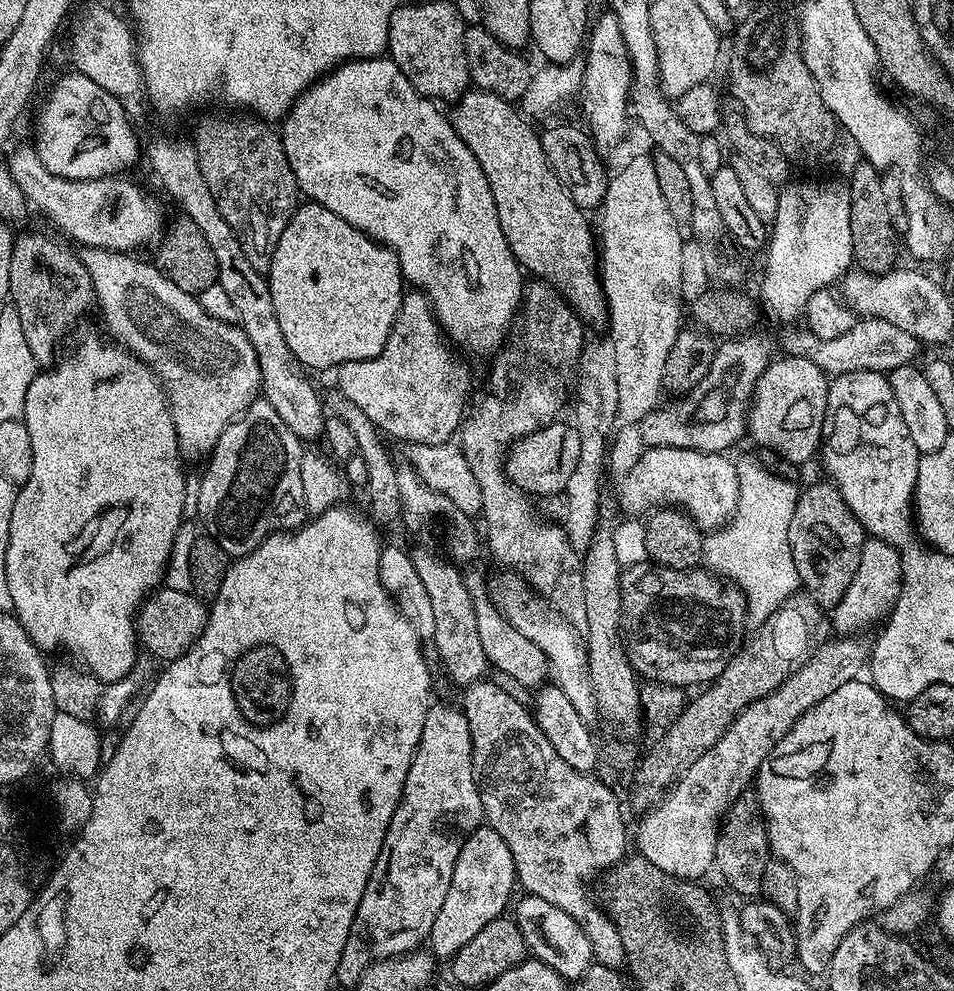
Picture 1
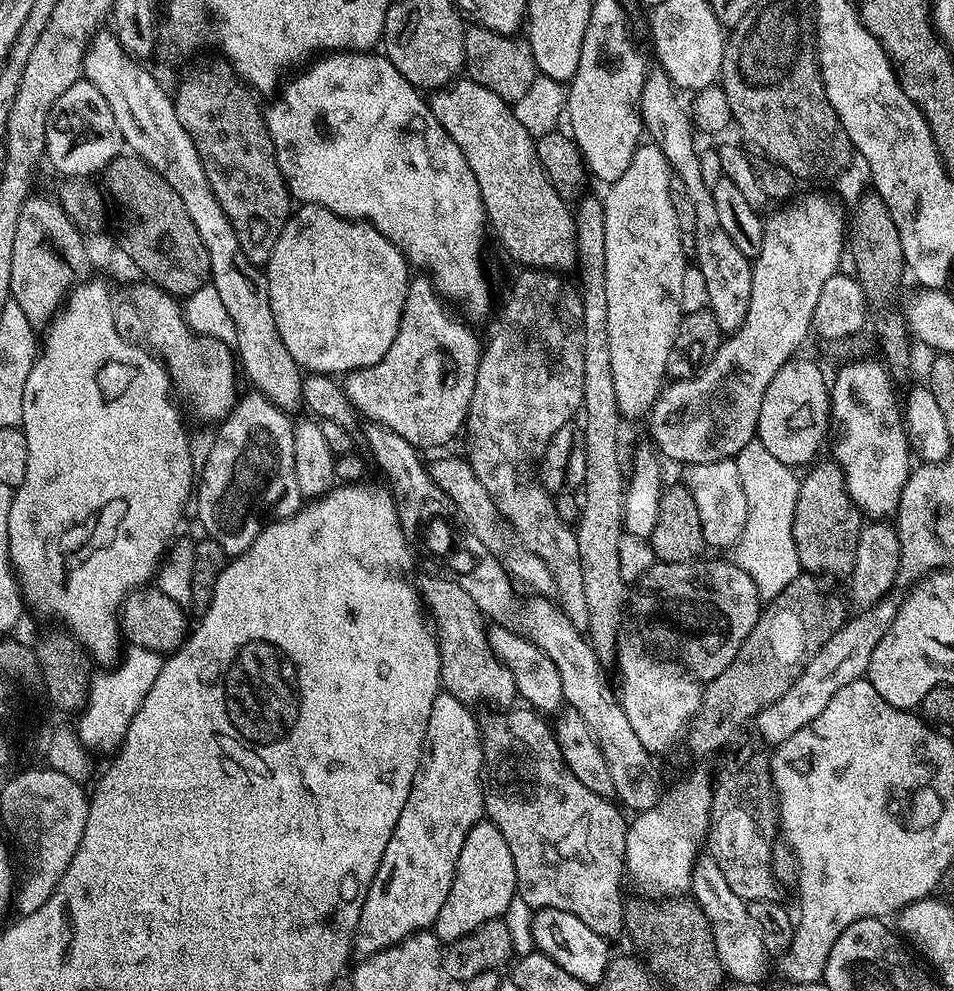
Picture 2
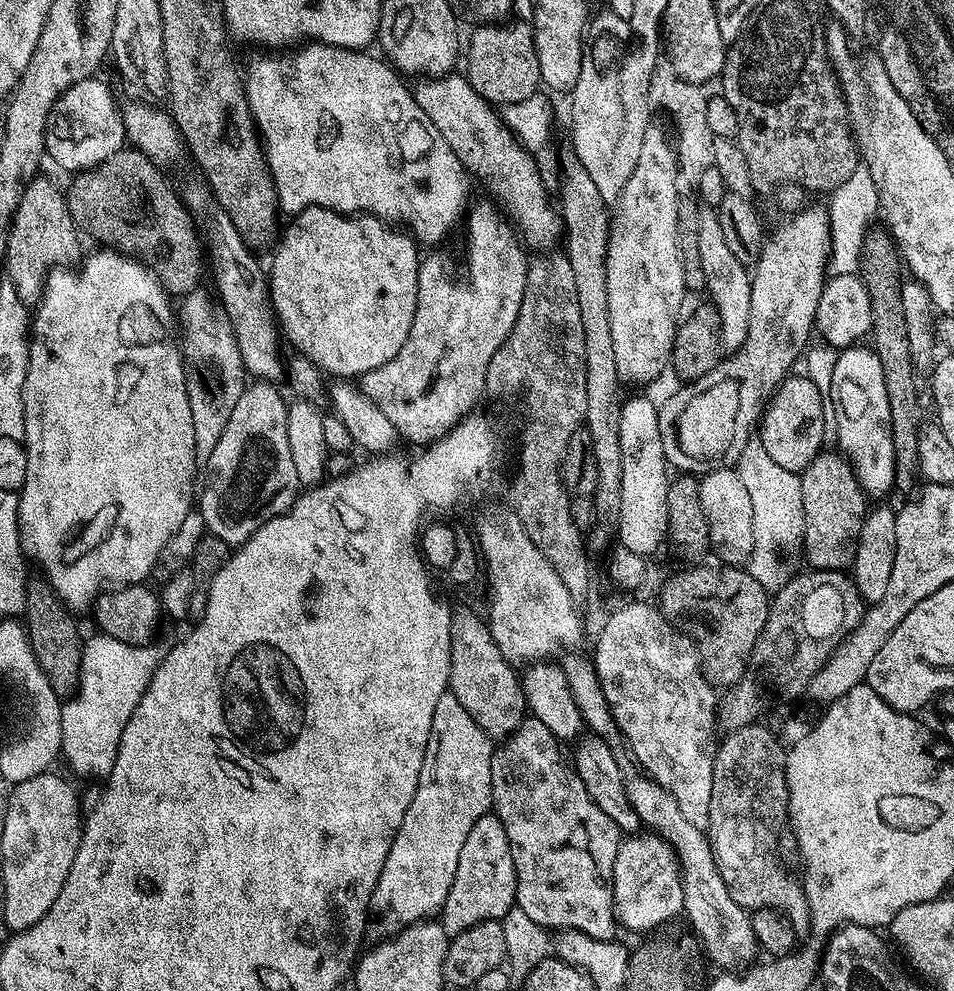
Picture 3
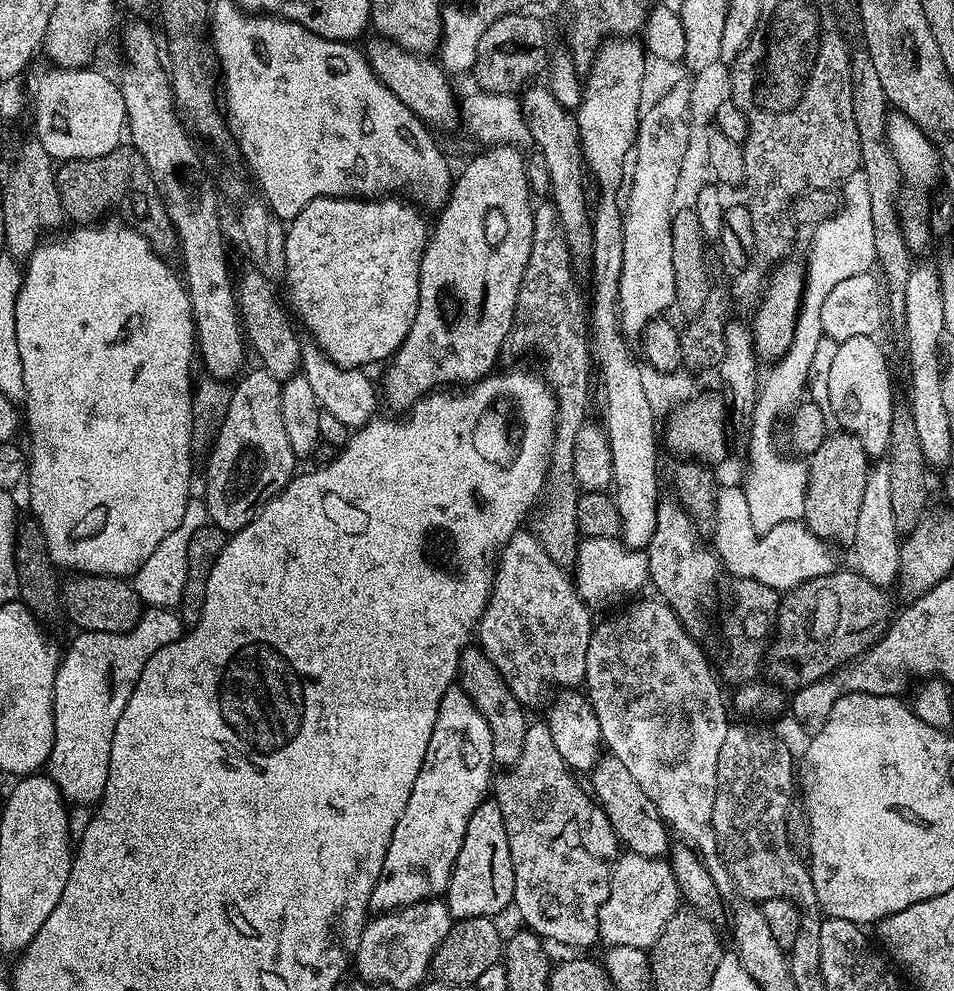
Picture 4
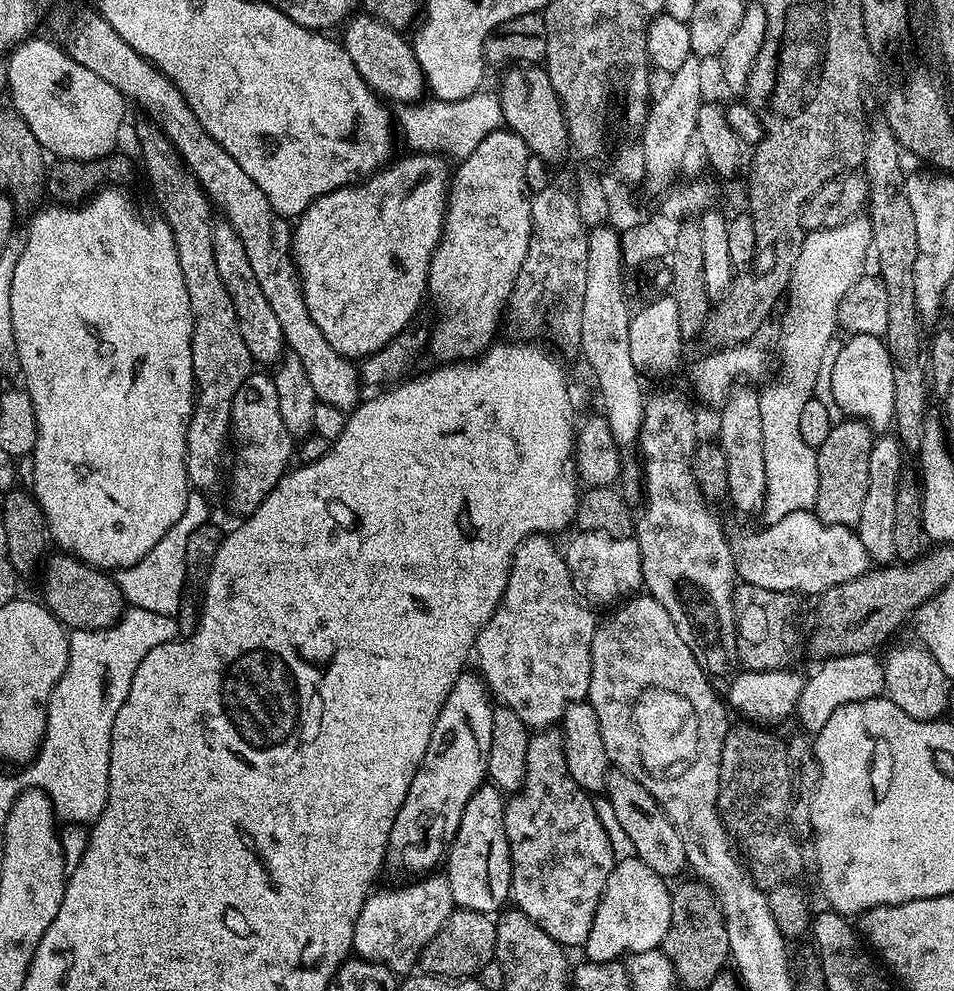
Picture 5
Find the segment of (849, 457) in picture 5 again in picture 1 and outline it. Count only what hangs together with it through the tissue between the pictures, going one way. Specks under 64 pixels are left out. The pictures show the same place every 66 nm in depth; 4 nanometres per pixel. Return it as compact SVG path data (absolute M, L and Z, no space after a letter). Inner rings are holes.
M823 483L805 487L794 506L794 514L790 517L790 554L803 591L816 599L821 608L831 610L844 597L846 586L854 579L866 533L835 484Z

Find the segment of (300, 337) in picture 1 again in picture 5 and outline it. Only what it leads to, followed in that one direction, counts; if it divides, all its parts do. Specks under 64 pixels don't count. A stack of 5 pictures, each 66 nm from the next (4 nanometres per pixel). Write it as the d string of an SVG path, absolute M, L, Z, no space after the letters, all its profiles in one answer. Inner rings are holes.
M417 152L407 154L399 160L393 159L391 163L373 172L371 176L361 179L355 184L349 184L347 188L339 188L330 194L320 196L307 210L301 212L294 224L292 233L292 257L295 260L297 274L300 276L301 290L304 292L306 309L311 318L322 330L326 341L338 352L347 358L363 358L374 354L382 346L386 346L399 332L405 331L408 324L416 316L420 308L420 299L425 299L428 285L428 267L430 258L440 241L440 235L444 229L444 212L448 209L448 189L450 187L450 164L443 155L431 152Z

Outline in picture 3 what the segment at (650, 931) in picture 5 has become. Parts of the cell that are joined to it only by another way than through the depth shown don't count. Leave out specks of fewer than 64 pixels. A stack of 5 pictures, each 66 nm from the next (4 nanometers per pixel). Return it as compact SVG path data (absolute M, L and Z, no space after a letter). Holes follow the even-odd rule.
M632 834L621 839L612 871L612 906L619 927L632 932L648 932L667 920L678 917L684 910L680 889L680 864L676 853L657 834Z

